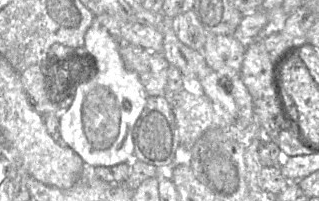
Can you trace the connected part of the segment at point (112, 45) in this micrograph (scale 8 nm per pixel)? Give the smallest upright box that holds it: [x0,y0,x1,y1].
[60,22,149,166]

